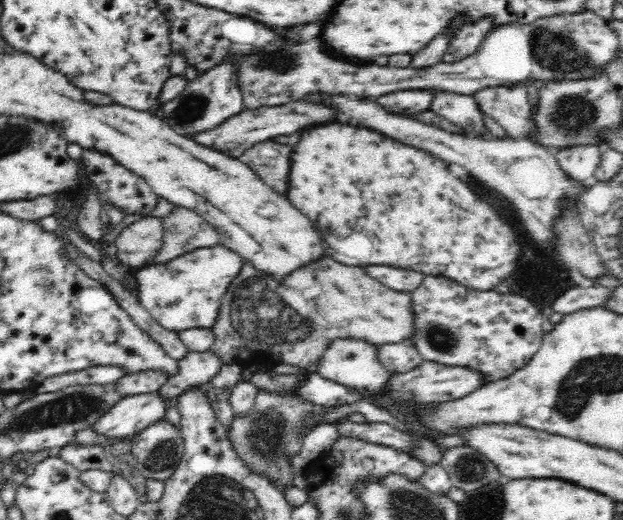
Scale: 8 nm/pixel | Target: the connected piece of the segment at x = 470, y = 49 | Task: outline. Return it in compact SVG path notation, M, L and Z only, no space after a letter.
M481 17L481 19L463 24L461 29L450 39L447 51L445 51L440 61L455 63L475 53L485 34L493 27L495 26L492 17Z

